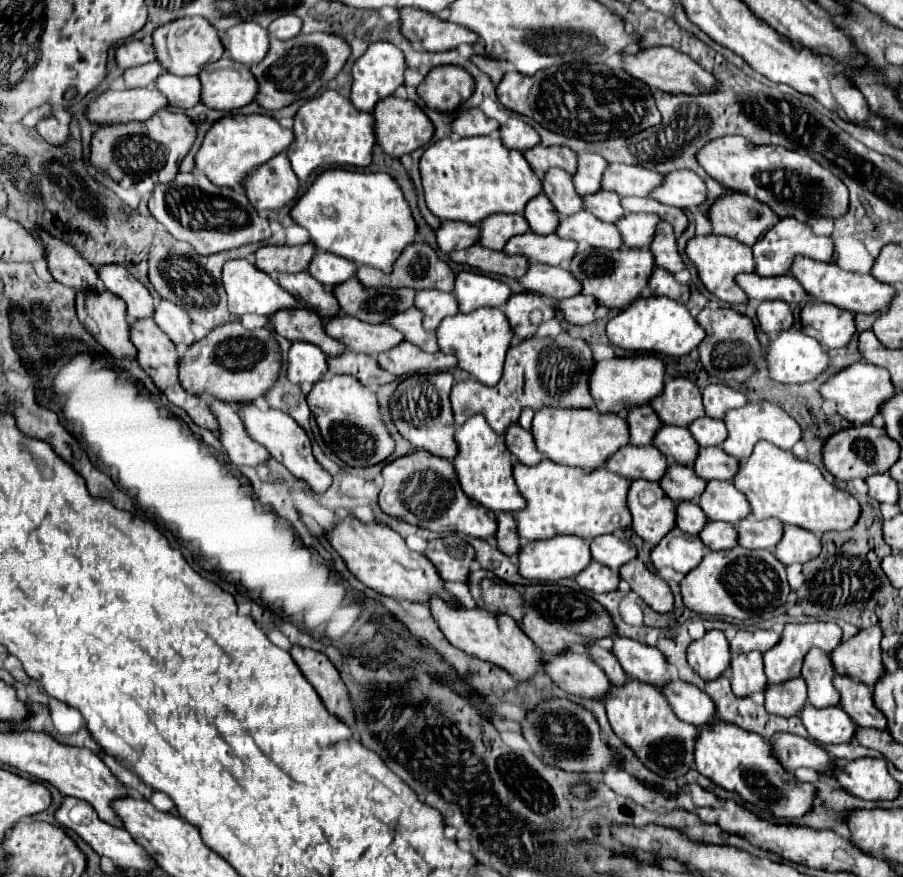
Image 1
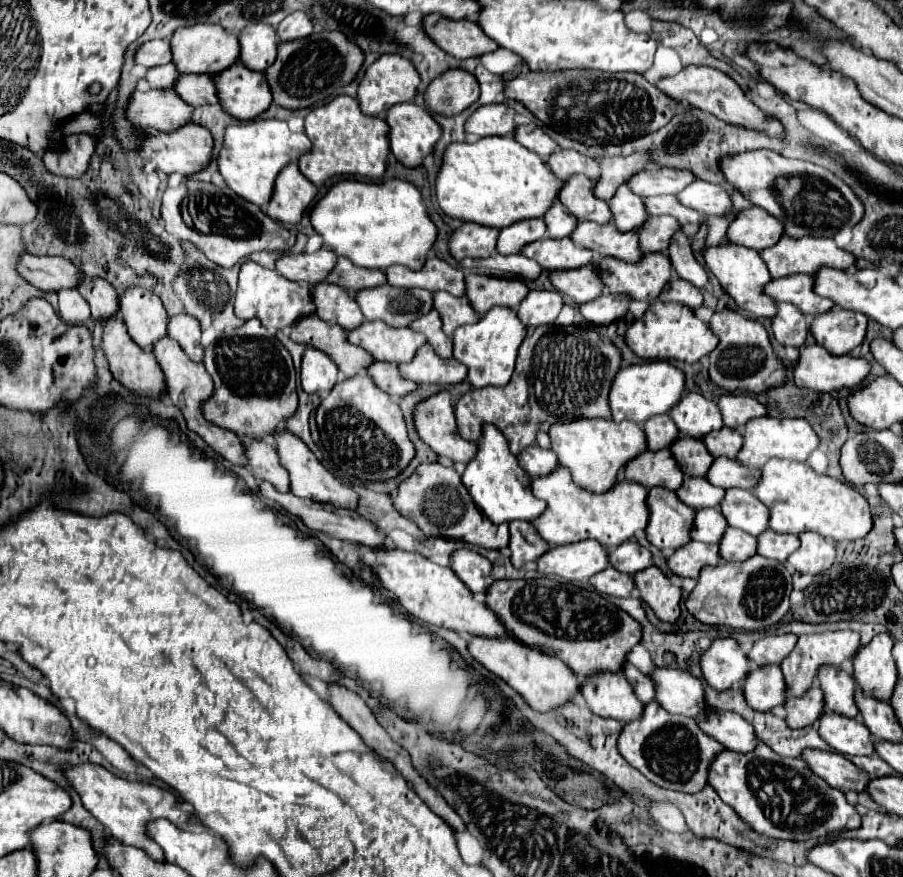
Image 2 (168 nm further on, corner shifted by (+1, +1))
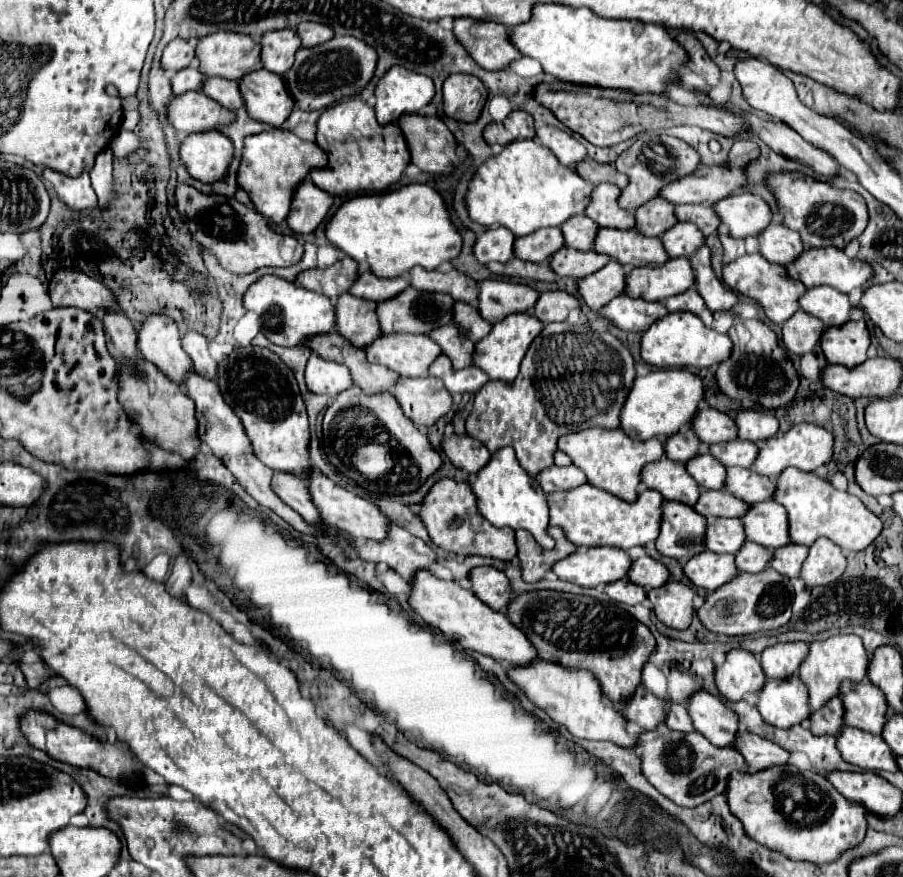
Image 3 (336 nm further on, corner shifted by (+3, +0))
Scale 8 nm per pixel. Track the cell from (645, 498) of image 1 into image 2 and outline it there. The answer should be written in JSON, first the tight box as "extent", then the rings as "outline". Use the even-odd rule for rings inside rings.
{"extent":[646,489,696,555],"outline":[[[650,489],[650,521],[646,527],[648,541],[666,555],[690,543],[690,529],[696,511],[684,505],[670,489]]]}

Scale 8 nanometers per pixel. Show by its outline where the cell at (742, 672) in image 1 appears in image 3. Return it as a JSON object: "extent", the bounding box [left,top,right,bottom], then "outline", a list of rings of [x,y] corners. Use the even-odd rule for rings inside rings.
{"extent":[758,674,810,728],"outline":[[[796,674],[780,682],[766,680],[766,686],[758,692],[758,712],[768,724],[778,728],[800,724],[810,716],[808,690]]]}

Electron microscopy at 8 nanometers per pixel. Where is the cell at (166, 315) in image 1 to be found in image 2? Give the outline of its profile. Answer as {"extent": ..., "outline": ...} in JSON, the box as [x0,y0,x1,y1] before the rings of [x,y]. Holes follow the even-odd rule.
{"extent":[168,313,204,363],"outline":[[[180,313],[178,317],[170,319],[168,337],[178,341],[178,345],[194,363],[200,363],[204,359],[204,347],[200,343],[200,323],[188,313]]]}

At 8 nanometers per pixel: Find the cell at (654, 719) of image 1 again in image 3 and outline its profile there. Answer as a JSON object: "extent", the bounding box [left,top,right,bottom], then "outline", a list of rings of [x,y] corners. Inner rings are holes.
{"extent":[636,722,748,808],"outline":[[[660,722],[656,730],[642,732],[638,736],[636,748],[640,750],[640,758],[642,758],[640,768],[642,774],[648,778],[648,782],[678,806],[688,806],[688,808],[694,808],[710,800],[712,796],[722,794],[726,790],[726,778],[730,772],[748,770],[744,758],[734,748],[712,746],[700,732],[688,732],[688,734],[676,732],[670,730],[664,722]]]}

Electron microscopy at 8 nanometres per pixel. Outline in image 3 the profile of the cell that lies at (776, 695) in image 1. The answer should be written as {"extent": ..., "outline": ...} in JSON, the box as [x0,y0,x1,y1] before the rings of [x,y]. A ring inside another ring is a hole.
{"extent":[808,698,844,734],"outline":[[[832,698],[828,706],[822,706],[820,710],[812,712],[808,722],[810,722],[810,732],[812,734],[838,734],[842,728],[842,716],[844,708],[840,704],[840,698]]]}

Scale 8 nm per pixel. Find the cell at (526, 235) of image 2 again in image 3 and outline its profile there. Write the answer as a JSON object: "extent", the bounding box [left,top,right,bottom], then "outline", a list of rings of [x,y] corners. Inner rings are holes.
{"extent":[514,228,564,262],"outline":[[[544,228],[544,230],[536,230],[536,234],[516,238],[514,256],[520,260],[528,260],[528,262],[546,262],[562,246],[564,246],[562,230]]]}

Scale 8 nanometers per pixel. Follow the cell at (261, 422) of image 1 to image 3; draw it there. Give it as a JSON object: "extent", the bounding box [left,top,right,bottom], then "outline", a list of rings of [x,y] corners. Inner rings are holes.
{"extent":[306,470,388,540],"outline":[[[312,470],[312,474],[308,474],[306,478],[308,484],[308,492],[312,494],[312,502],[314,506],[320,510],[320,516],[324,518],[326,526],[338,528],[342,532],[348,532],[354,538],[374,538],[374,540],[384,540],[386,536],[386,526],[388,526],[388,518],[368,500],[344,490],[342,486],[338,486],[336,482],[332,482],[328,476],[324,476],[322,472],[318,474],[316,470]]]}

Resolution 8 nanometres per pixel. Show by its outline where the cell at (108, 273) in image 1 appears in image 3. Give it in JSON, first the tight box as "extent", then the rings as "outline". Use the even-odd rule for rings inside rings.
{"extent":[138,314,192,384],"outline":[[[166,314],[146,316],[138,328],[138,350],[144,360],[156,364],[176,384],[192,370],[192,362],[180,346],[176,322]]]}

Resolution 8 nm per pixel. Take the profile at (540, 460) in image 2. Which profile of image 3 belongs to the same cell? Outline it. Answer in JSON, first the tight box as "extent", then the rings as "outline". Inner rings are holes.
{"extent":[536,466,586,492],"outline":[[[548,466],[548,470],[542,470],[538,474],[536,482],[542,486],[544,492],[558,492],[558,490],[570,490],[574,486],[580,486],[586,482],[586,476],[576,466]]]}

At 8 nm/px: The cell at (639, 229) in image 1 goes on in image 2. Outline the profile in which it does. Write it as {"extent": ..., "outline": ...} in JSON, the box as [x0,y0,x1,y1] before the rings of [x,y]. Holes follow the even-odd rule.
{"extent":[638,215,680,253],"outline":[[[668,215],[650,217],[650,225],[642,225],[642,229],[638,229],[642,251],[644,253],[668,251],[672,237],[678,229],[680,229],[680,223],[674,217],[668,217]]]}

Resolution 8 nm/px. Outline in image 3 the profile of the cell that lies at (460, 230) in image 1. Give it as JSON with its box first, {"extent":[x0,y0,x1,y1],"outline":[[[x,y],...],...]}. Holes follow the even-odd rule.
{"extent":[474,228,514,264],"outline":[[[486,228],[482,234],[478,234],[474,242],[474,256],[480,264],[488,262],[508,262],[512,260],[514,234],[506,228]]]}

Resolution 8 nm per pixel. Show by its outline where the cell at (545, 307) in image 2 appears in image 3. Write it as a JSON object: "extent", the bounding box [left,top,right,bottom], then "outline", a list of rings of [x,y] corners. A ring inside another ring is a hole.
{"extent":[532,292,578,322],"outline":[[[542,292],[536,306],[532,308],[532,314],[542,322],[562,322],[566,320],[568,312],[578,306],[578,300],[570,296],[568,292]]]}

